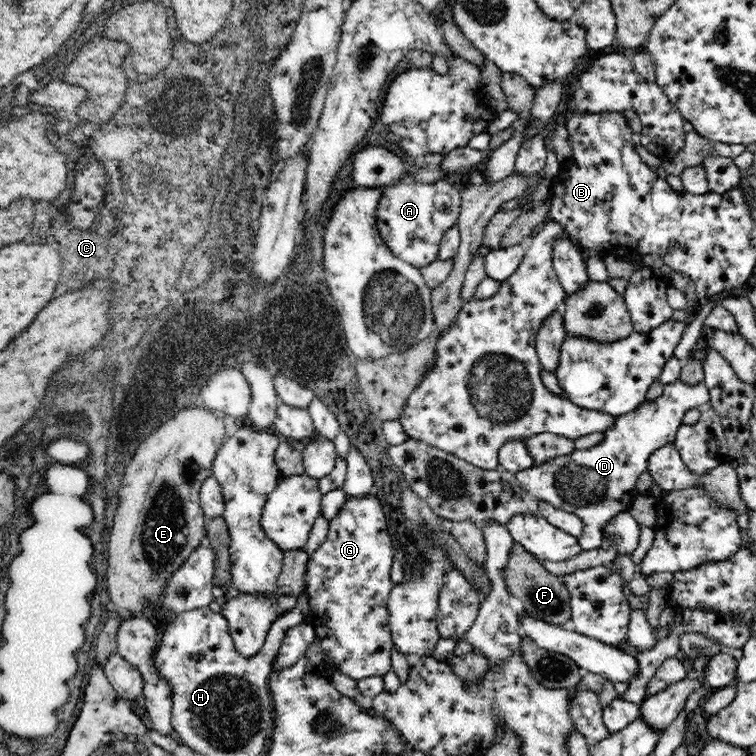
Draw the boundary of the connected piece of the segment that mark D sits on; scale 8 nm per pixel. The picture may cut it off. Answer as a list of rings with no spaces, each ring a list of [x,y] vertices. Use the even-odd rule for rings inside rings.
[[[679,379],[672,384],[664,386],[663,394],[655,400],[646,400],[638,409],[631,410],[623,415],[616,415],[612,423],[612,430],[604,430],[604,440],[592,448],[586,450],[575,449],[570,454],[557,456],[551,461],[539,463],[530,468],[515,473],[520,486],[537,501],[548,502],[558,510],[567,511],[581,519],[580,546],[584,551],[589,551],[602,546],[603,526],[608,524],[622,511],[629,511],[633,500],[637,498],[642,487],[638,484],[639,476],[647,471],[648,457],[662,445],[673,443],[678,428],[683,424],[683,417],[687,410],[702,408],[706,405],[704,388],[698,385],[686,385]]]

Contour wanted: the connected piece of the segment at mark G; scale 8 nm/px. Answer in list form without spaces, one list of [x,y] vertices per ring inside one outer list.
[[[374,492],[358,498],[348,497],[340,513],[329,522],[326,542],[322,542],[322,546],[308,556],[304,580],[310,610],[304,616],[304,622],[314,627],[325,657],[334,662],[342,674],[355,681],[369,676],[384,676],[392,671],[393,644],[387,609],[387,600],[395,585],[390,577],[392,558],[392,538],[386,531],[382,503]]]

